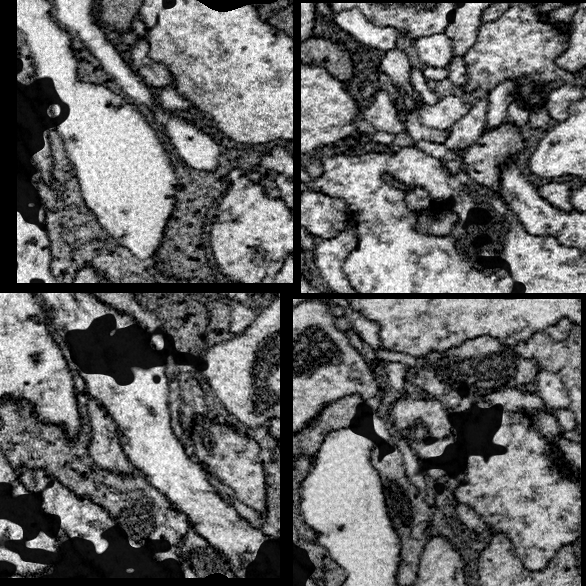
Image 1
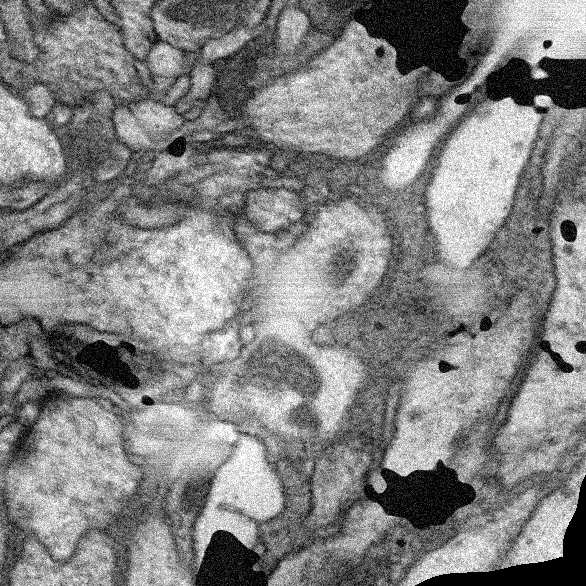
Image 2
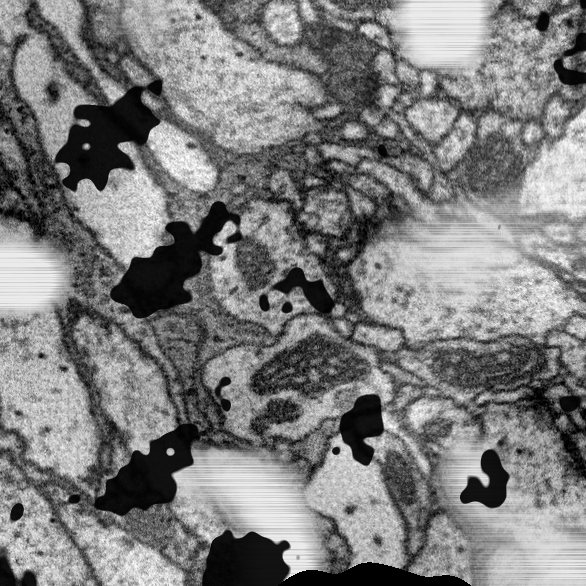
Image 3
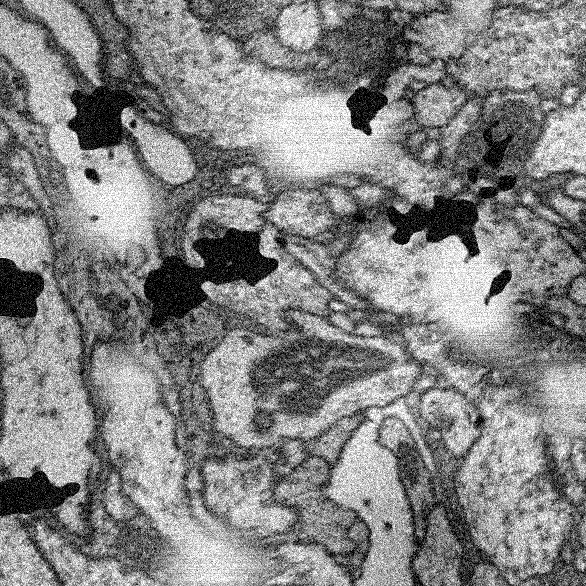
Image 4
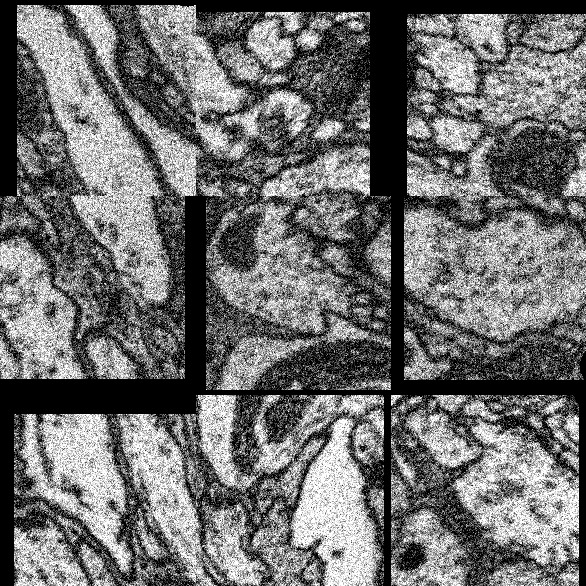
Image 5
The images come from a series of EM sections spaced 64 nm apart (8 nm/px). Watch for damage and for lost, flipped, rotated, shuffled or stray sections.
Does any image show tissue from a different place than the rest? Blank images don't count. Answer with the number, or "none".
none

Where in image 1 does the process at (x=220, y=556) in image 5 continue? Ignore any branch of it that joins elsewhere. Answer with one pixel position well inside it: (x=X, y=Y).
(x=235, y=460)

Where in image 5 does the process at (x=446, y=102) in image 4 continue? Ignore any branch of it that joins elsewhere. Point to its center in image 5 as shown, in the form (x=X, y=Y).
(x=452, y=134)

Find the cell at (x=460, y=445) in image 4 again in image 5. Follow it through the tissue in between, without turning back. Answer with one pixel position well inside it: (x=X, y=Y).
(x=442, y=436)

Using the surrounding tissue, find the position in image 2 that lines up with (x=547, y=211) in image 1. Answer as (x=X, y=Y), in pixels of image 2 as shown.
(x=43, y=207)

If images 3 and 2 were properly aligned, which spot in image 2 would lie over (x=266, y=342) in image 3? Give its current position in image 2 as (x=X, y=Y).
(x=314, y=342)

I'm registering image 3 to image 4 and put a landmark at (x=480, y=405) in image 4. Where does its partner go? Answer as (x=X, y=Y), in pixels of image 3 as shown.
(x=485, y=413)

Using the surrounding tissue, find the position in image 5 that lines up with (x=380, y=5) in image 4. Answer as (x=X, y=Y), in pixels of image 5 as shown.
(x=348, y=16)

